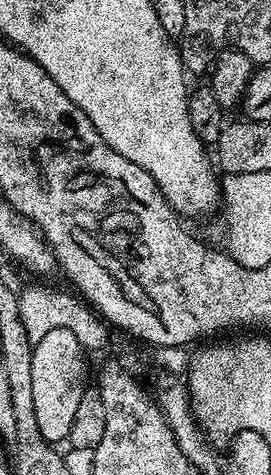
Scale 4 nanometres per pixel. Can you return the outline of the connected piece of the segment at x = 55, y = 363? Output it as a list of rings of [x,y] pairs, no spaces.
[[[65,329],[49,331],[32,346],[34,368],[30,375],[34,378],[34,415],[38,418],[38,431],[42,431],[47,441],[60,443],[70,435],[78,403],[90,385],[88,361],[84,353],[86,347],[78,343],[78,335]]]

